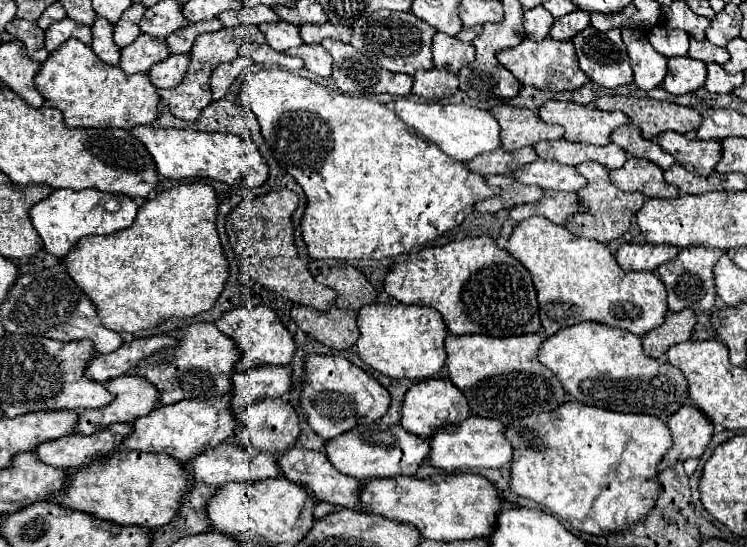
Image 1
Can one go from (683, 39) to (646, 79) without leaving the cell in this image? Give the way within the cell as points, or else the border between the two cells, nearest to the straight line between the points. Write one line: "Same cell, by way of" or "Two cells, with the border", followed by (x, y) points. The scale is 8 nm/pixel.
Two cells, with the border (648, 31), (648, 39), (651, 41), (653, 48), (655, 48), (657, 52), (663, 54), (663, 56), (666, 56), (668, 59)

